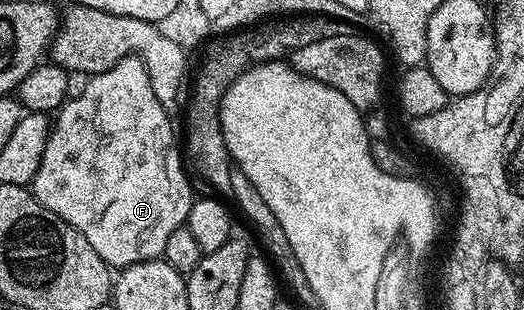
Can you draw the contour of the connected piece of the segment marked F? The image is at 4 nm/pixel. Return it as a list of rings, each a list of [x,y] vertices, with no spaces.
[[[137,56],[120,60],[112,68],[108,68],[108,72],[93,75],[87,82],[90,83],[79,94],[77,91],[73,97],[63,102],[62,107],[53,115],[50,134],[46,137],[46,147],[40,156],[40,168],[36,168],[32,183],[34,198],[40,200],[40,204],[44,204],[44,208],[56,212],[56,216],[60,216],[60,220],[64,220],[69,226],[76,228],[76,232],[80,232],[84,236],[84,240],[88,240],[88,244],[92,244],[92,248],[96,248],[98,255],[111,268],[125,268],[140,264],[142,261],[161,259],[165,252],[168,236],[172,235],[176,229],[186,225],[186,217],[196,197],[196,191],[190,187],[191,175],[184,165],[184,154],[180,149],[179,139],[178,142],[174,139],[174,126],[170,123],[169,116],[166,115],[169,114],[167,107],[162,106],[160,100],[156,100],[156,92],[152,88],[152,80],[148,76],[146,65]]]

